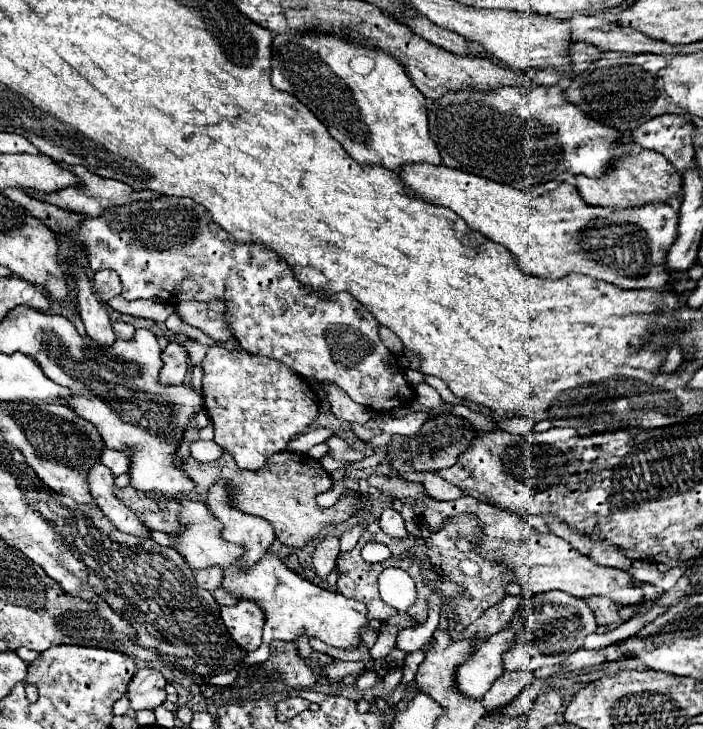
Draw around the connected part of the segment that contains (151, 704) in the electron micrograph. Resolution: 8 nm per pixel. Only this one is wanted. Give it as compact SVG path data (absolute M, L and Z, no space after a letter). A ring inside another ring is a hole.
M142 668L134 674L132 682L128 684L130 708L132 710L154 710L166 700L166 680L154 668Z

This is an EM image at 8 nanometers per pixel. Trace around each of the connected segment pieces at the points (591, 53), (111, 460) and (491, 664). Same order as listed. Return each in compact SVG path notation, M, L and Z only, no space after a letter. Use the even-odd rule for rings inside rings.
M578 42L570 48L570 56L572 56L572 68L574 72L584 72L588 68L590 62L596 62L596 58L602 56L602 50L592 46L592 44L586 44L586 42Z
M104 450L100 454L100 462L104 466L108 466L114 476L118 476L118 474L124 474L130 468L130 454L124 452L124 450L120 450L120 452L116 452L116 450Z
M510 626L504 630L492 634L488 640L484 640L476 654L460 666L456 674L456 686L462 694L482 700L482 696L488 692L492 682L500 678L504 672L502 668L502 654L512 650L516 644L516 634Z

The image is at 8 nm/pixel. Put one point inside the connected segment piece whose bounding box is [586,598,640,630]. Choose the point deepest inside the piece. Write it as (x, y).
(607, 613)

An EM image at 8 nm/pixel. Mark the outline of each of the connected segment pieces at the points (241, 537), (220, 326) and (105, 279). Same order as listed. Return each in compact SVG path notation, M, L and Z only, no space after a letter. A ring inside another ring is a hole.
M218 480L208 490L206 504L212 510L212 514L224 524L222 538L244 546L244 550L248 552L244 554L244 566L252 566L272 546L274 530L268 524L268 520L240 512L228 502L228 498L230 498L228 480Z
M180 302L178 312L186 324L200 328L214 340L226 342L232 338L232 332L224 318L224 302Z
M100 270L94 276L94 292L102 302L108 302L110 298L118 296L122 292L120 278L116 276L114 270Z

